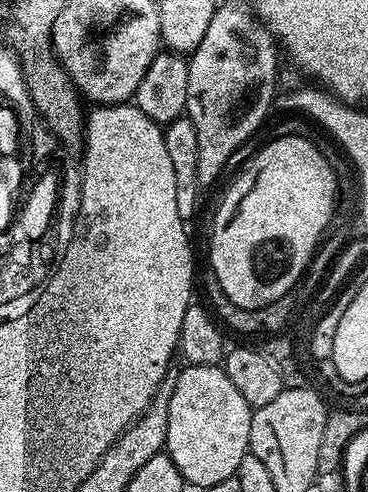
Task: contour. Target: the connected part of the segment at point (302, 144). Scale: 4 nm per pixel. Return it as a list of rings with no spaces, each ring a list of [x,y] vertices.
[[[292,136],[267,141],[223,194],[214,216],[214,229],[210,232],[213,279],[222,281],[222,288],[226,288],[226,293],[239,305],[265,303],[268,298],[279,296],[289,288],[290,280],[298,277],[298,267],[305,263],[318,232],[331,227],[334,199],[338,196],[338,184],[334,181],[336,173],[313,139]]]

